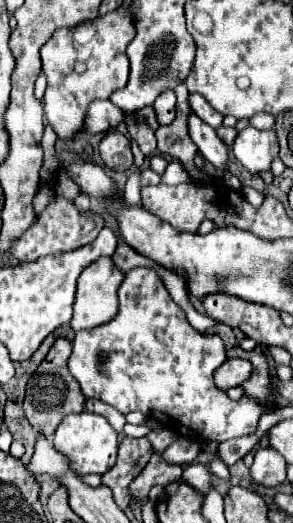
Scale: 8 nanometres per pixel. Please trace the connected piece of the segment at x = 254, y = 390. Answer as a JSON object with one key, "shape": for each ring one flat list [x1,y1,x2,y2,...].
{"shape":[[257,345,253,351,243,351,243,349,231,349,233,357,243,357,253,363,253,373,251,377,243,383,245,395,257,397,257,399,267,399,269,395,269,385,271,385,271,375,269,375,269,359,263,353,263,349]]}

